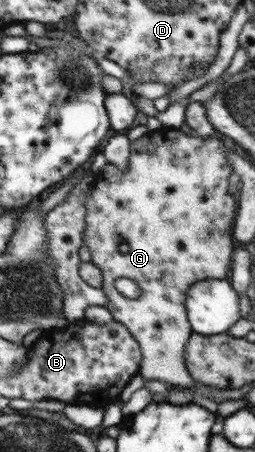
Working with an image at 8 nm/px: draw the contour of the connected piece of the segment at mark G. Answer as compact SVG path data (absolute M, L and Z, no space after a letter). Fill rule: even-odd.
M163 127L163 132L152 131L151 136L143 135L134 141L130 141L130 157L128 161L129 172L125 174L127 182L125 182L125 190L121 192L101 192L99 186L103 178L113 180L113 176L97 175L97 182L94 188L89 188L87 192L87 200L85 200L85 232L83 243L89 249L91 259L90 261L99 268L102 277L104 278L101 289L105 291L107 296L107 310L111 312L115 321L120 322L123 326L128 327L135 339L138 339L139 346L142 351L141 376L144 382L147 380L160 380L161 382L168 382L175 388L189 388L197 382L192 378L188 367L186 366L186 351L185 348L189 342L189 338L196 332L194 326L190 325L190 319L187 315L186 301L187 293L190 286L199 281L206 281L207 279L228 279L231 280L231 274L234 273L234 254L237 253L239 246L235 246L235 218L239 212L239 196L237 189L231 185L231 174L235 174L235 170L231 164L227 162L226 157L227 138L217 138L215 136L209 138L185 136L181 134L179 129L172 129ZM117 278L129 278L134 280L137 286L141 289L141 296L136 300L129 300L121 295L115 289L115 280Z

